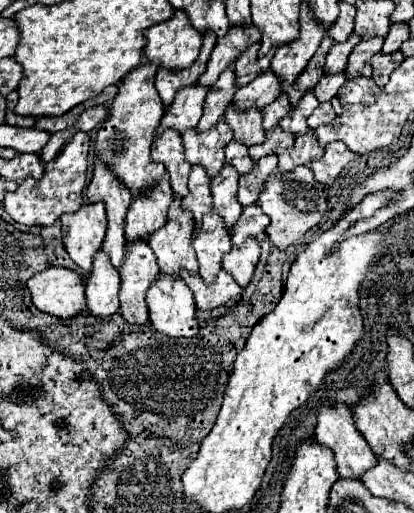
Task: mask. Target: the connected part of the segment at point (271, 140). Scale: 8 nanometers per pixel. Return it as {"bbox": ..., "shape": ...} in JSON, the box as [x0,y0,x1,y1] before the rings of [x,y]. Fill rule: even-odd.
{"bbox":[250,126,294,162],"shape":[[[274,126],[266,132],[266,140],[262,144],[250,146],[250,156],[254,162],[258,162],[264,154],[270,154],[278,148],[292,148],[294,146],[294,134],[284,132],[280,126]]]}

